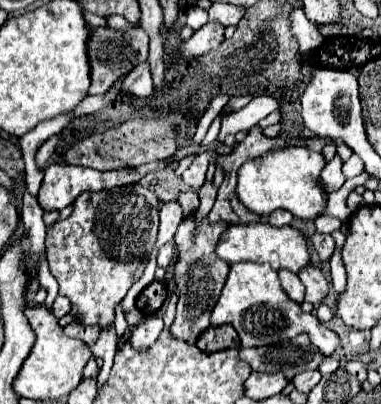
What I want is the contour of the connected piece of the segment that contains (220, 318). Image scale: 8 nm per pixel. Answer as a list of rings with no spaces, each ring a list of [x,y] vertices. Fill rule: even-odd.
[[[238,262],[230,266],[228,280],[212,310],[212,326],[222,324],[234,326],[244,348],[276,344],[284,338],[294,338],[296,334],[302,332],[306,332],[312,338],[312,344],[318,346],[320,352],[324,352],[326,356],[334,354],[336,348],[340,346],[340,336],[326,328],[316,316],[312,314],[300,316],[300,306],[288,298],[288,294],[282,290],[278,282],[276,270],[272,270],[268,264]]]

